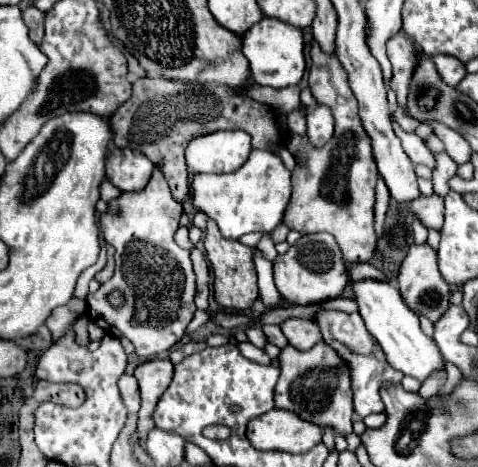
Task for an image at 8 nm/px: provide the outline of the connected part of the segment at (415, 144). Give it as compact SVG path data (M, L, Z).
M392 118L392 126L394 126L394 132L398 134L398 138L402 140L404 152L410 156L410 160L412 160L414 164L424 164L424 166L428 166L430 170L434 170L434 168L436 168L436 166L434 166L434 156L432 156L432 152L426 148L424 140L418 138L416 134L404 132L394 118Z

